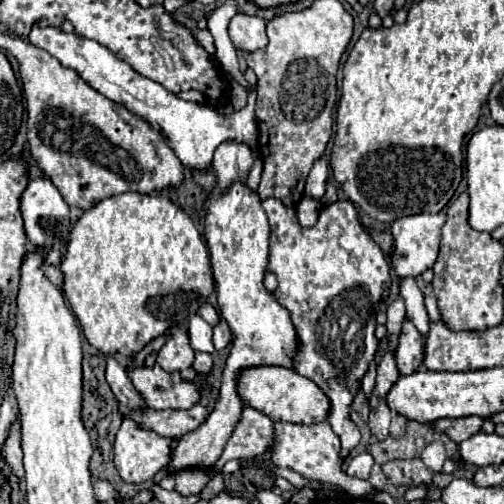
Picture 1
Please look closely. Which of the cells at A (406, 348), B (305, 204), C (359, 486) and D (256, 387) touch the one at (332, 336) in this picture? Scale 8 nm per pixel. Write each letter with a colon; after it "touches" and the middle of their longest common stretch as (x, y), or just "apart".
A: apart
B: touches (301, 224)
C: touches (338, 440)
D: touches (319, 387)

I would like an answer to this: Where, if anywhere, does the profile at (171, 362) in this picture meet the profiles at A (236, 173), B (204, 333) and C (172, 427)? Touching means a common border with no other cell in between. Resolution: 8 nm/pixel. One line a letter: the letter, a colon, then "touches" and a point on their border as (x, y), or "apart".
A: apart
B: touches (189, 338)
C: apart

